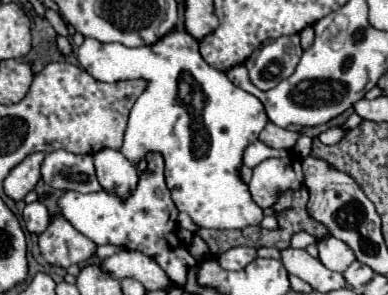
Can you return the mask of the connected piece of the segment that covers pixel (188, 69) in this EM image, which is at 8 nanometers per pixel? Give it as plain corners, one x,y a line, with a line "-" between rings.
172,30
160,38
156,44
128,48
118,42
104,44
94,38
84,38
84,44
78,48
80,66
100,82
118,82
118,80
136,80
142,78
148,82
146,90
134,102
128,128
124,134
124,146
120,152
136,166
146,154
158,152
164,158
164,178
170,188
172,200
180,212
186,212
198,228
246,228
260,226
264,212
250,198
248,186
240,178
242,154
250,142
258,138
262,128
268,124
266,110
258,98
238,90
224,72
214,70
204,62
198,52
198,42
184,30

